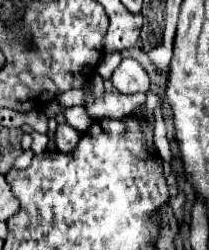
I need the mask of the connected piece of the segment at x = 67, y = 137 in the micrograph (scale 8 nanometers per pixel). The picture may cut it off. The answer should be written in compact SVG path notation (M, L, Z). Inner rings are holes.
M58 124L54 134L54 144L60 152L72 152L80 140L80 132L74 130L70 124Z

